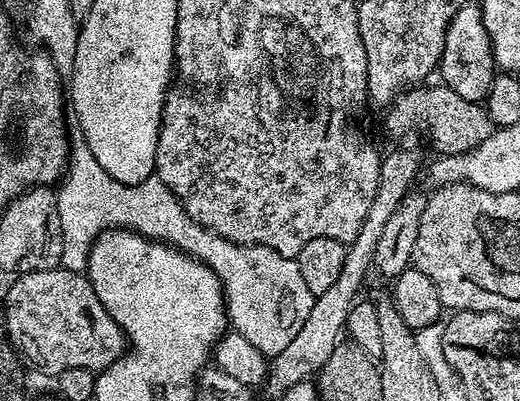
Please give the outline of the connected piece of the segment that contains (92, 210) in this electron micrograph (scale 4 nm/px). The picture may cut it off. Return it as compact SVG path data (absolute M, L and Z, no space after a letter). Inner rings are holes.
M83 145L77 147L77 151L75 148L70 155L72 164L68 167L68 180L65 181L64 188L59 188L58 191L57 211L60 214L65 246L72 247L78 244L86 234L94 237L105 229L116 228L134 231L137 235L169 244L199 259L220 278L231 326L242 337L246 337L246 341L250 341L254 349L258 349L266 357L273 357L287 348L291 339L296 336L303 322L306 321L314 298L310 289L306 289L306 283L302 281L300 270L293 258L280 255L269 247L245 247L215 235L201 223L195 223L188 218L188 214L181 209L180 203L172 196L172 191L162 186L159 179L148 177L141 182L145 182L141 187L132 187L136 185L129 185L127 182L110 177L97 166L87 147Z

